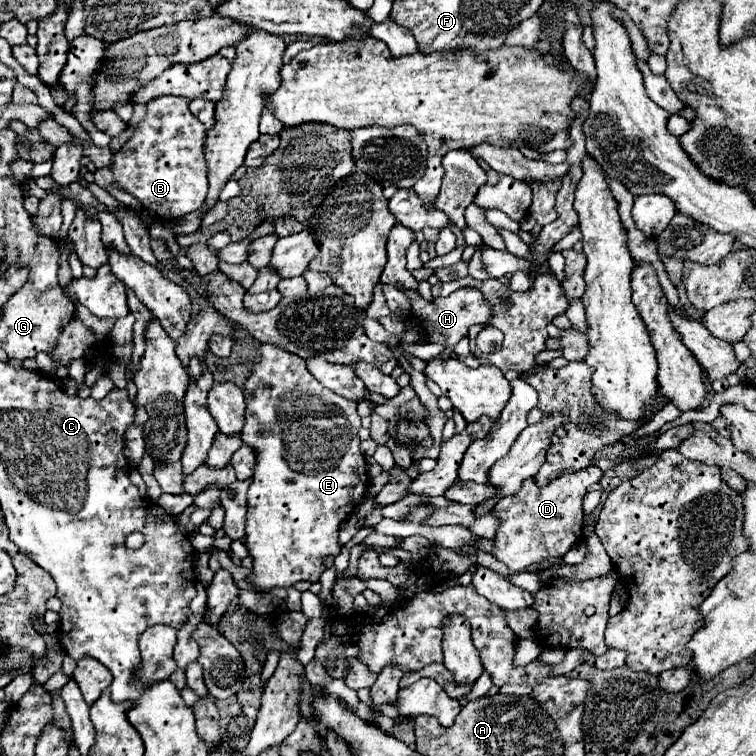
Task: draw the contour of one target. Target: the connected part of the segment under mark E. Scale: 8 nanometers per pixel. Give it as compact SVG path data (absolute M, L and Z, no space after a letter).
M260 343L252 373L244 383L244 397L246 425L242 429L242 441L256 453L246 513L246 547L252 557L252 573L248 575L248 581L256 591L292 587L298 581L318 583L320 575L326 571L326 557L336 557L342 549L338 543L340 523L352 515L366 491L368 473L366 459L360 453L358 403L320 385L306 369L302 357L268 343Z

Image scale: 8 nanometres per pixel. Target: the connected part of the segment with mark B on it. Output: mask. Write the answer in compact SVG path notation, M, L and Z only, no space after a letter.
M172 95L150 101L146 105L146 117L138 123L124 147L112 157L112 165L94 173L96 185L108 187L116 183L162 221L176 221L200 209L208 195L208 167L204 165L206 127L192 117L188 103L188 99Z

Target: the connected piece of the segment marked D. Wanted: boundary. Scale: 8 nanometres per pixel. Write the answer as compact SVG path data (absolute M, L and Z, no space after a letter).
M588 467L578 473L566 473L550 481L546 487L538 487L534 479L526 479L516 495L504 497L496 503L492 513L500 521L492 539L492 555L502 561L512 573L524 571L528 565L546 557L562 557L582 537L584 511L582 499L586 489L602 477L598 467Z

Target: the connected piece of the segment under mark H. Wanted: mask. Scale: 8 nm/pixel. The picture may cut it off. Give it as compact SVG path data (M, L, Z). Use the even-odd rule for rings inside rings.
M458 289L452 295L444 299L434 299L434 301L424 301L420 293L416 291L404 291L410 297L414 317L424 317L420 319L420 325L430 333L432 343L442 343L446 347L456 347L456 343L468 333L468 327L474 323L488 323L492 317L492 307L488 301L484 301L484 295L478 289Z

